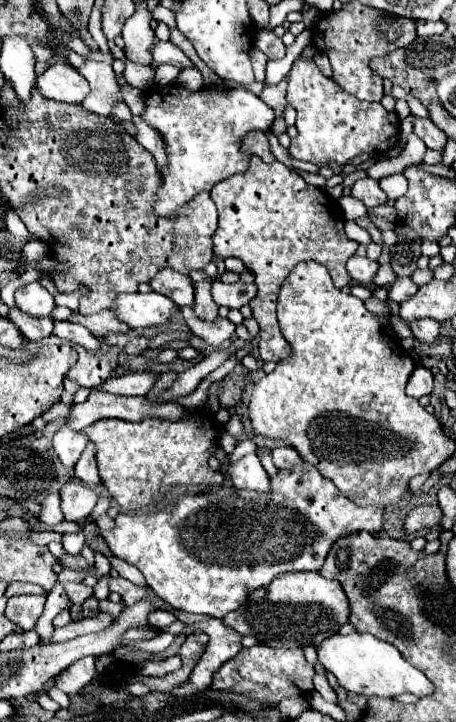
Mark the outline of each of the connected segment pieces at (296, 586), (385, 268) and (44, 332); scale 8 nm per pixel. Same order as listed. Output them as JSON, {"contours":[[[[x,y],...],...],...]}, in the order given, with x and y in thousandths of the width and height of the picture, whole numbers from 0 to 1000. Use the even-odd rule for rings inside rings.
{"contours":[[[[621,794],[594,810],[559,816],[546,832],[489,855],[489,863],[529,880],[555,880],[568,891],[594,896],[673,896],[704,893],[708,885],[735,880],[765,860],[765,832],[743,805],[704,799],[700,794]]],[[[846,364],[833,367],[831,375],[827,375],[827,381],[822,381],[822,386],[818,386],[818,395],[827,395],[827,398],[844,398],[844,395],[853,395],[853,392],[862,392],[871,386],[871,381],[862,378],[862,373],[855,364]]],[[[42,428],[20,431],[20,442],[37,450],[37,456],[50,461],[64,472],[90,472],[94,467],[107,467],[116,461],[116,442],[68,442],[64,436],[50,436]]]]}

